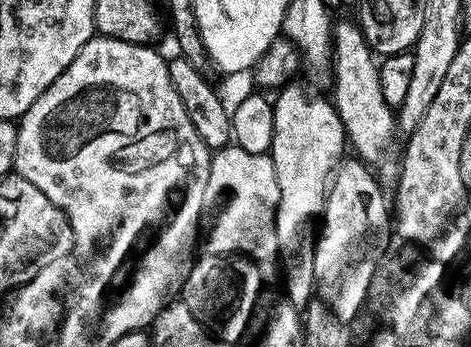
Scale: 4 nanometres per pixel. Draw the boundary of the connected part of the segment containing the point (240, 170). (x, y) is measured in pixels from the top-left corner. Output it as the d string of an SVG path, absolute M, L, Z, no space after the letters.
M227 145L218 151L213 152L210 156L210 168L208 169L208 185L206 186L207 204L222 203L222 208L214 215L214 224L210 227L210 236L205 236L204 247L211 251L214 255L222 255L218 257L245 257L255 261L263 261L262 259L270 259L278 251L278 239L280 243L280 232L278 229L278 206L280 205L280 184L276 181L276 165L270 160L269 154L261 155L260 153L248 153L248 149L240 149L237 145Z

